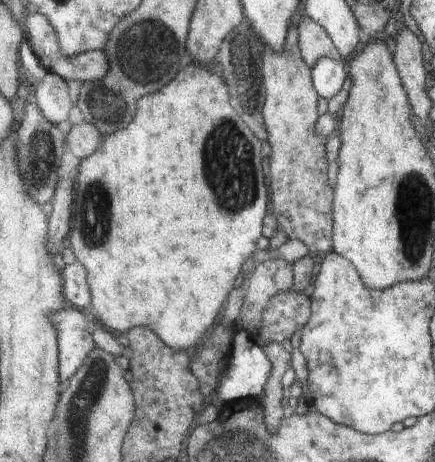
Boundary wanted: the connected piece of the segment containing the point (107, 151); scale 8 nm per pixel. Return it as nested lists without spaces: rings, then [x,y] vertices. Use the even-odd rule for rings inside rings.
[[[193,62],[181,69],[174,80],[168,84],[168,89],[160,89],[160,93],[152,93],[140,101],[140,117],[136,117],[136,125],[128,125],[120,133],[103,136],[102,145],[92,157],[85,157],[80,164],[76,181],[76,215],[72,217],[72,231],[70,231],[70,247],[76,259],[88,269],[89,288],[91,291],[90,313],[96,321],[102,323],[105,329],[118,335],[129,331],[130,327],[148,327],[158,335],[173,350],[194,349],[195,343],[202,337],[202,333],[216,321],[228,293],[234,287],[234,281],[242,270],[242,263],[252,255],[256,249],[256,241],[262,235],[262,219],[268,207],[268,191],[264,185],[262,173],[262,153],[260,141],[248,129],[247,122],[238,112],[232,109],[229,102],[230,90],[226,81],[212,73],[210,66]],[[104,187],[108,187],[108,231],[104,231]]]

